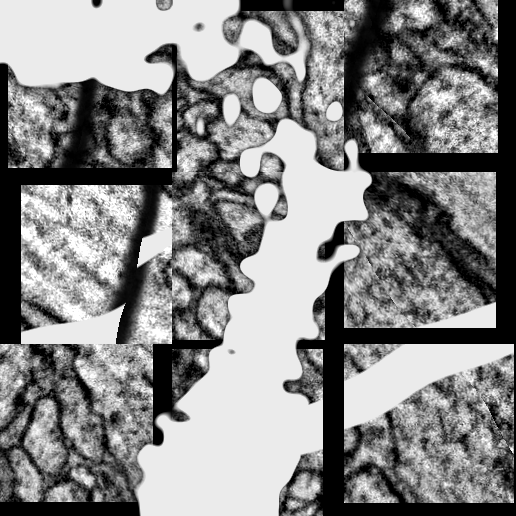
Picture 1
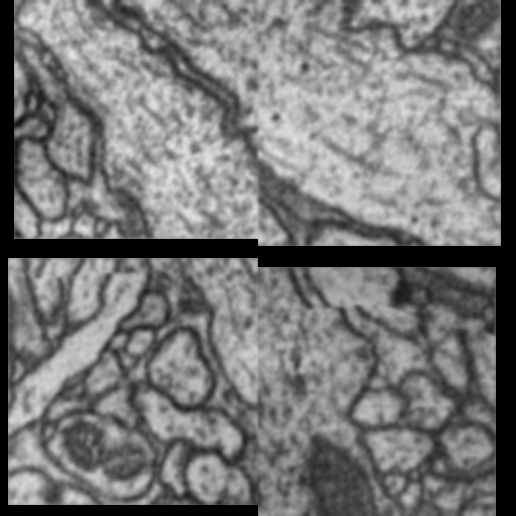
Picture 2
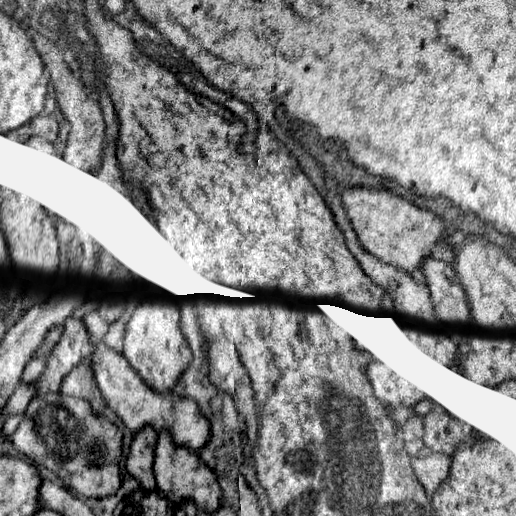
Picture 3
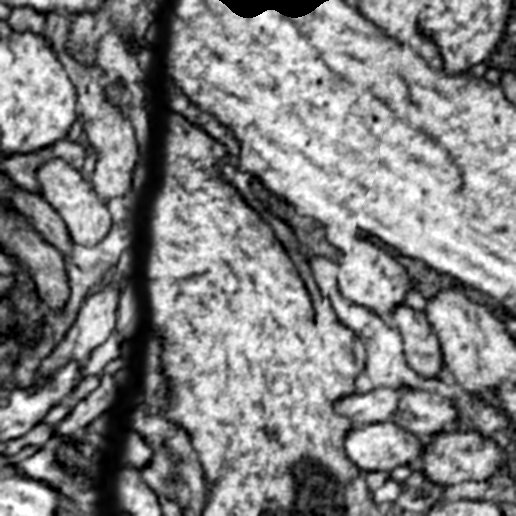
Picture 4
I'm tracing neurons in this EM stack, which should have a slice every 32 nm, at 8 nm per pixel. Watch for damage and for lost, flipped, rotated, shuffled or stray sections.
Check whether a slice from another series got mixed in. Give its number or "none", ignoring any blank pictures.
none

